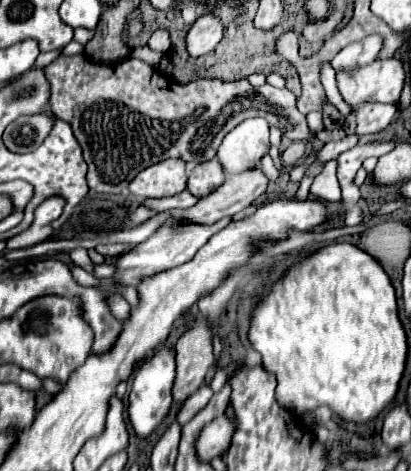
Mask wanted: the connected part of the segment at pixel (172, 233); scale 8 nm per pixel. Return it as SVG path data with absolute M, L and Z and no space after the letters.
M170 216L158 230L156 234L152 234L146 242L138 244L136 248L132 248L128 254L120 256L118 262L116 262L116 280L124 282L124 284L130 284L130 286L136 286L138 280L142 276L150 276L154 272L162 272L162 270L170 270L170 268L176 268L188 260L194 258L194 254L198 252L198 248L202 248L210 236L214 236L218 230L222 230L226 224L230 224L232 218L222 218L214 224L196 224L196 222L184 222L184 220L178 220L174 216Z

